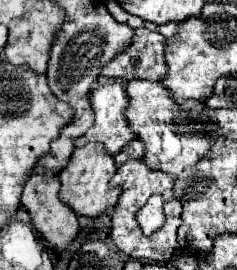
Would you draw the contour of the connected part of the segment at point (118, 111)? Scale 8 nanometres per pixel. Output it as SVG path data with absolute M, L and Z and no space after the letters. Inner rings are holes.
M104 83L90 91L94 125L76 139L76 147L86 143L102 143L106 153L118 153L126 143L136 139L132 129L126 125L124 109L128 105L128 95L124 83Z

